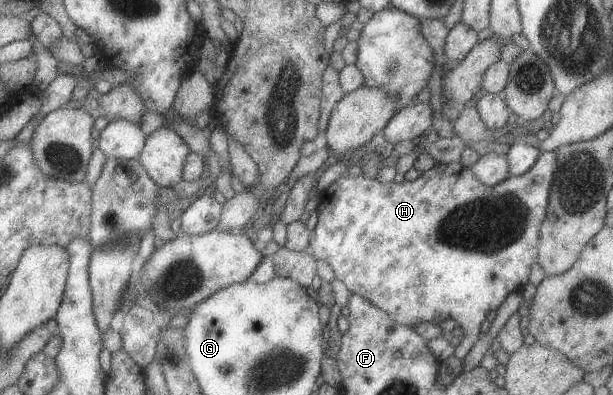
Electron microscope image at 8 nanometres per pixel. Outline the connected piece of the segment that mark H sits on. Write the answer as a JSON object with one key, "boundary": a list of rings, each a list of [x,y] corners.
{"boundary":[[[540,151],[536,164],[529,171],[519,177],[510,176],[493,187],[480,183],[472,176],[470,169],[461,163],[436,164],[429,171],[422,173],[418,179],[403,183],[383,183],[376,177],[368,177],[364,173],[359,176],[345,173],[319,195],[320,203],[311,224],[312,239],[309,242],[309,251],[316,260],[326,260],[330,264],[335,279],[342,281],[351,294],[364,297],[364,300],[370,301],[377,309],[385,312],[396,324],[414,328],[420,323],[440,324],[446,319],[453,319],[463,329],[464,334],[462,340],[458,340],[459,345],[454,348],[454,356],[464,360],[480,338],[480,327],[488,313],[498,310],[509,294],[523,291],[524,286],[529,283],[532,265],[537,263],[540,229],[548,214],[549,196],[557,166],[555,151]]]}

